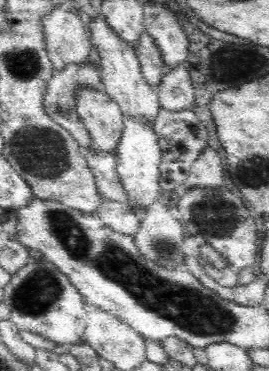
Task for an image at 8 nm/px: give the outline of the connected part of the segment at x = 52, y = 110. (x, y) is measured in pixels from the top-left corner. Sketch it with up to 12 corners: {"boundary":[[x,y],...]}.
{"boundary":[[89,61],[56,70],[47,114],[80,148],[95,144],[76,109],[77,91],[103,91],[101,69]]}

